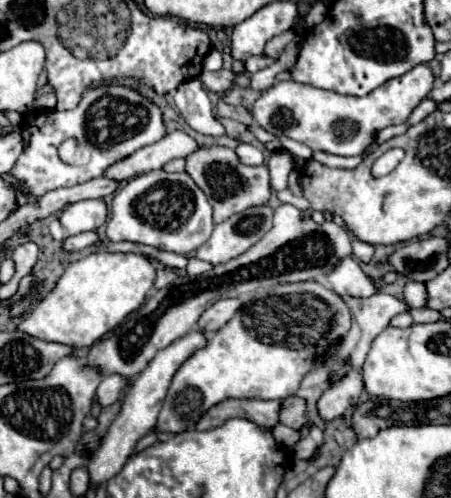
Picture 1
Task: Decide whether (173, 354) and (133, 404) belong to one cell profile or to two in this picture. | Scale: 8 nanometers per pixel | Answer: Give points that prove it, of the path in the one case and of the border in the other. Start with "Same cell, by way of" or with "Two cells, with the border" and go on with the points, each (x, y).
Same cell, by way of (145, 390)

